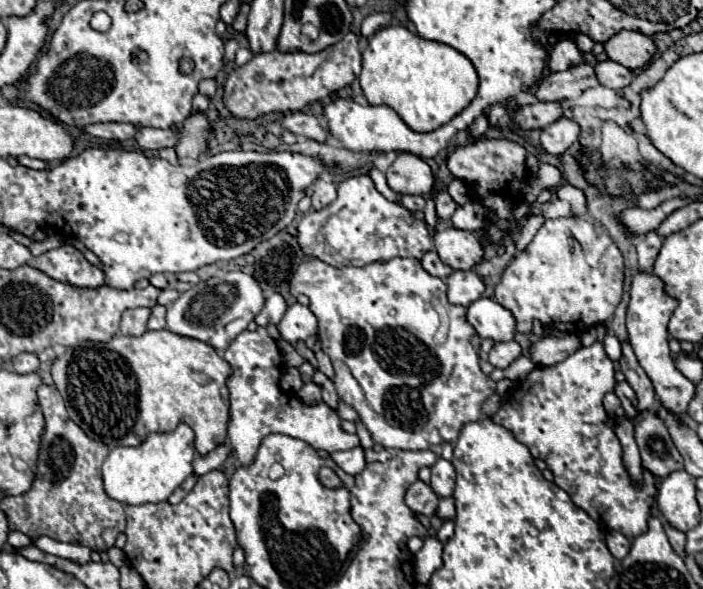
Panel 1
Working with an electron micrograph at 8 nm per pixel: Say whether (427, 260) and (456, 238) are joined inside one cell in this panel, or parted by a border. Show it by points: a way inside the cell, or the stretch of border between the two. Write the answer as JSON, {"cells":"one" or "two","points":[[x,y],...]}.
{"cells":"two","points":[[434,249],[436,250],[436,253],[439,253],[440,259],[453,270]]}

